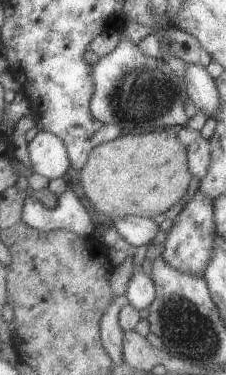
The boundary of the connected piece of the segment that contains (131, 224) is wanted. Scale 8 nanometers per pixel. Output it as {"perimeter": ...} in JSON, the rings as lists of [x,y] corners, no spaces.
{"perimeter":[[[126,215],[115,218],[110,224],[115,231],[126,239],[126,242],[133,247],[149,245],[150,241],[158,232],[156,225],[151,217],[141,217],[139,215]]]}

